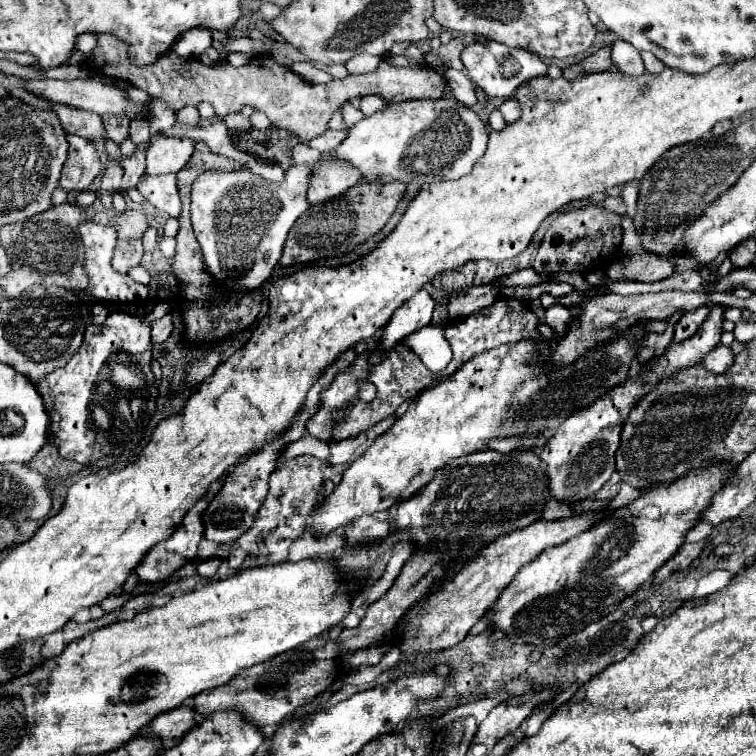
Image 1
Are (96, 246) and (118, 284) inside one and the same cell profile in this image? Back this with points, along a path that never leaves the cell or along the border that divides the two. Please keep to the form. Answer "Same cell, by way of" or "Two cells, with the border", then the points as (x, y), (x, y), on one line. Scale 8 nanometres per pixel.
Same cell, by way of (116, 282)

